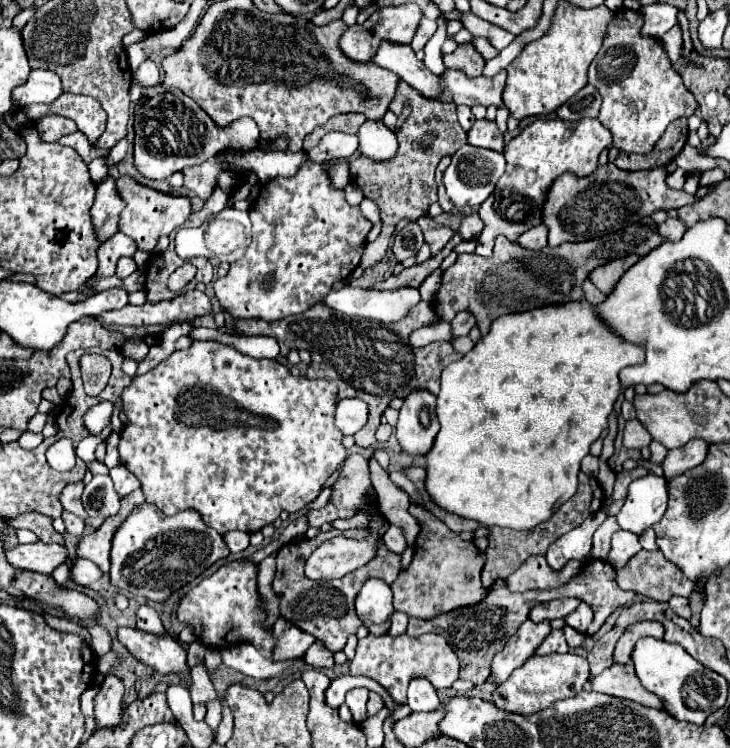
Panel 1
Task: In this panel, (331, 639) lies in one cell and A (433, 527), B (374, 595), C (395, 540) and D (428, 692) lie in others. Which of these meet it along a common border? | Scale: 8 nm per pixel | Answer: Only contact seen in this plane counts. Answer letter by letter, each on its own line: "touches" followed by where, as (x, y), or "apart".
A: touches (396, 577)
B: touches (360, 589)
C: touches (387, 548)
D: apart

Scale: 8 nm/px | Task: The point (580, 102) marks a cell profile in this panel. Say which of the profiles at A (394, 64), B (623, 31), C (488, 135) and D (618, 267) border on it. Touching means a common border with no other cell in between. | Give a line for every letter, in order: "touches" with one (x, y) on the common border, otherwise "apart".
A: apart
B: touches (599, 94)
C: apart
D: apart

